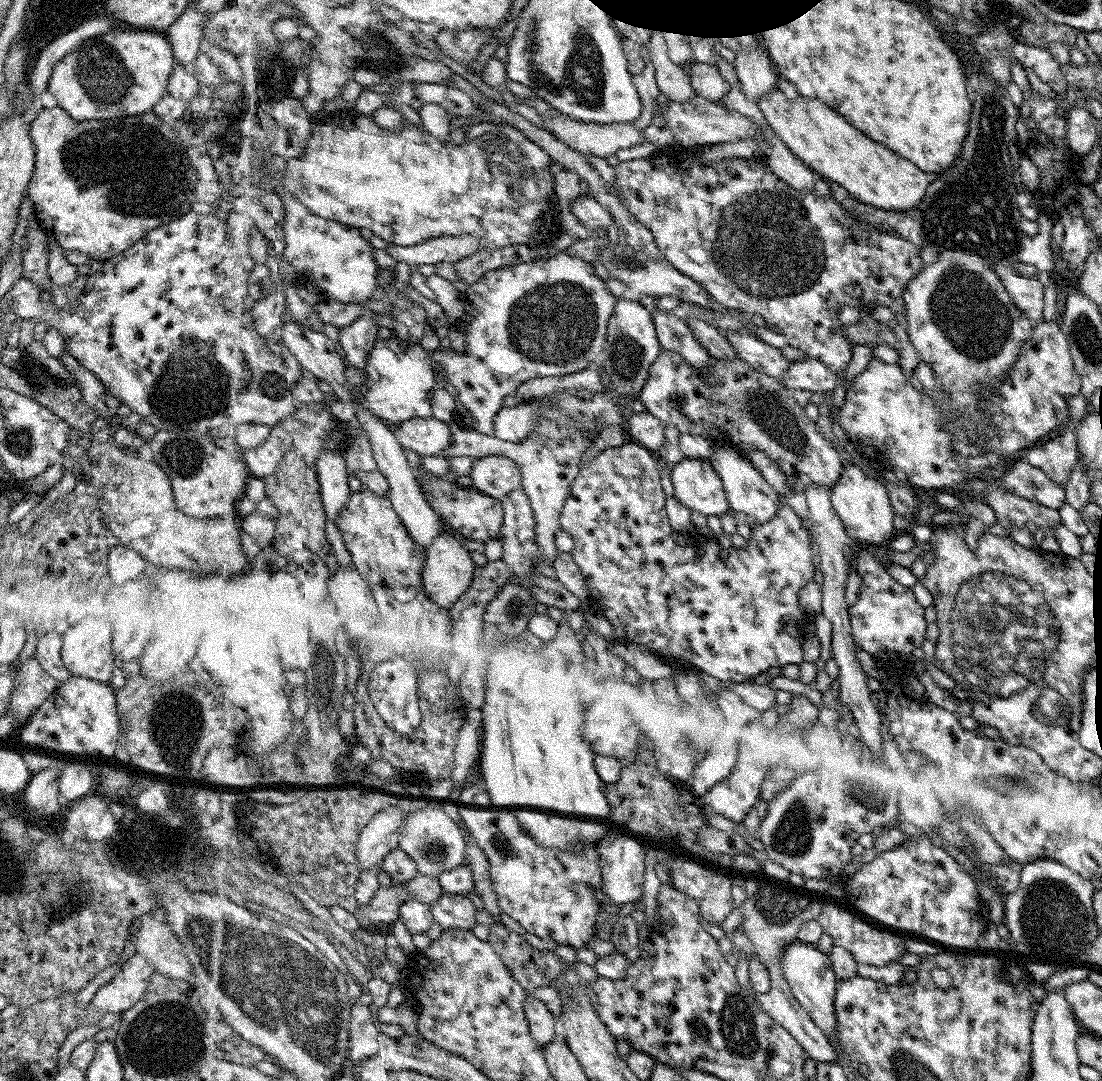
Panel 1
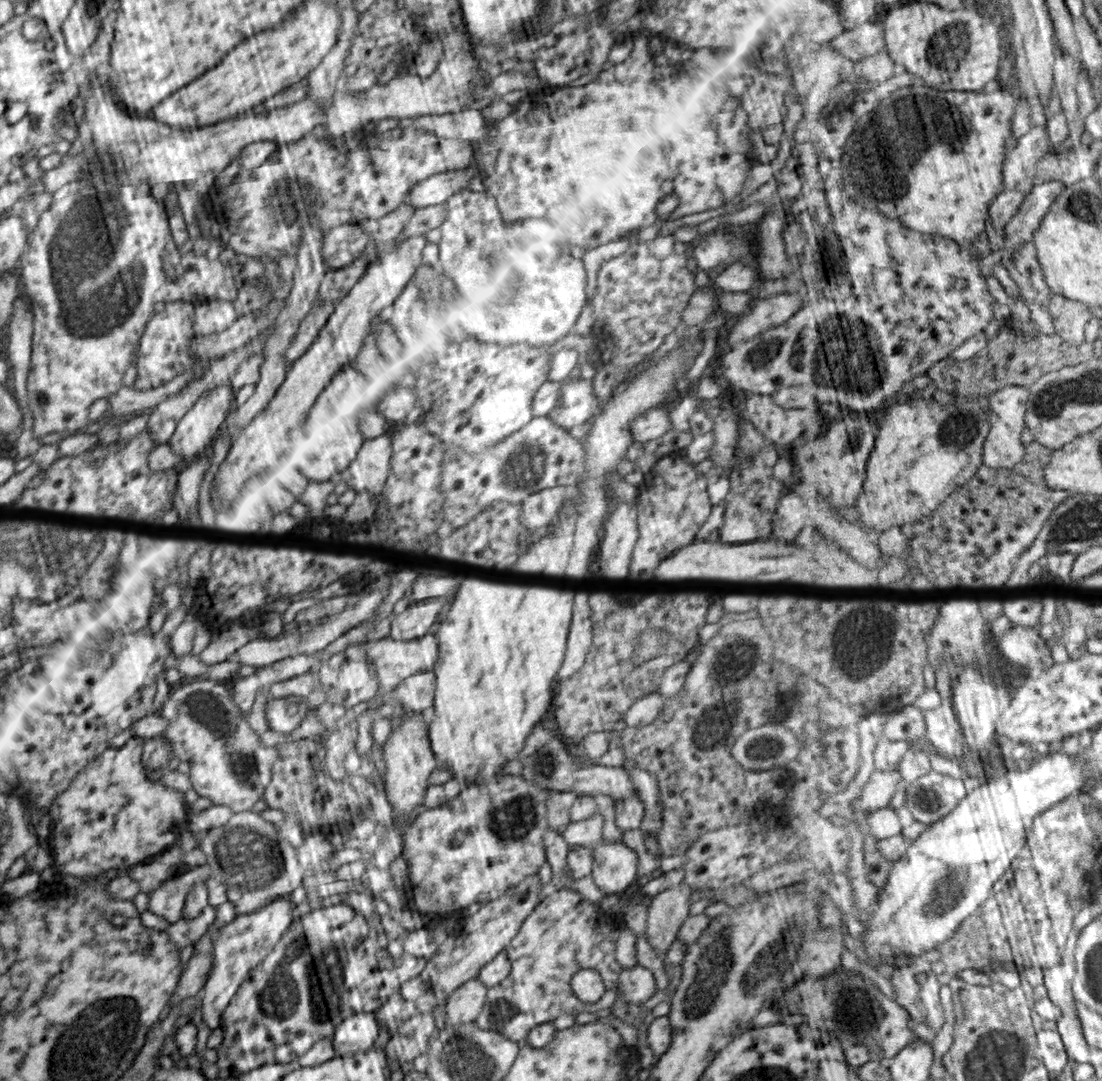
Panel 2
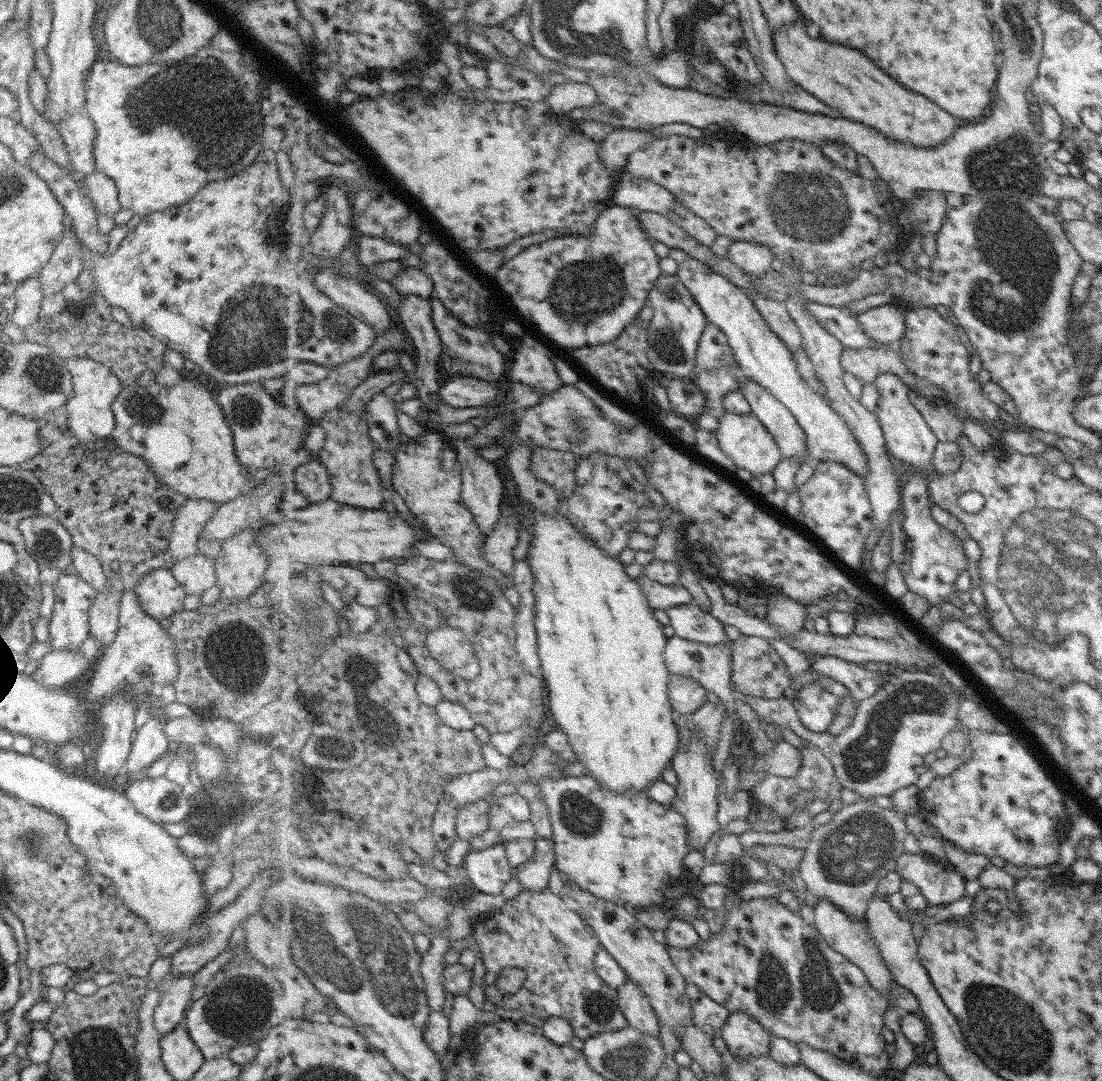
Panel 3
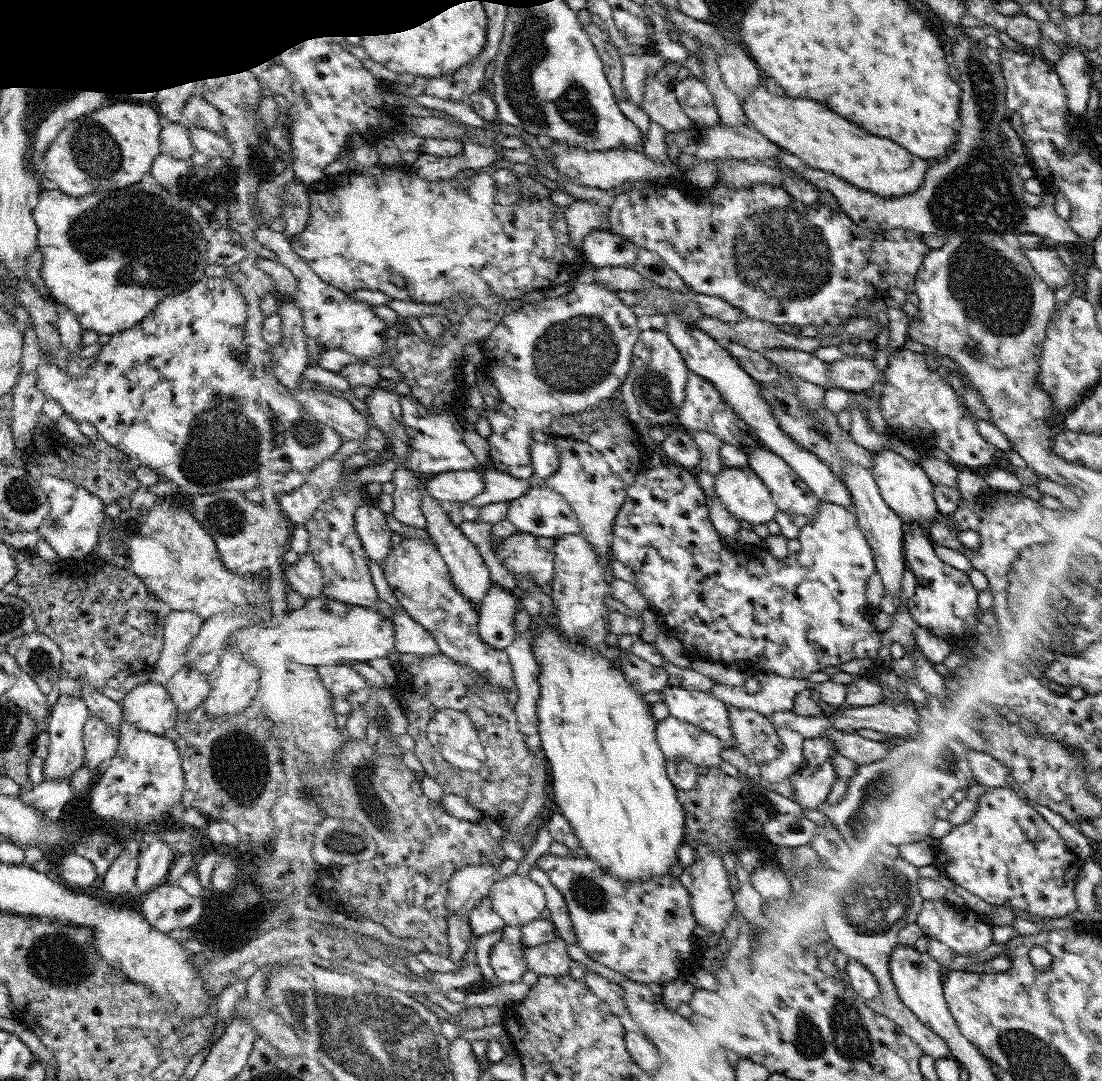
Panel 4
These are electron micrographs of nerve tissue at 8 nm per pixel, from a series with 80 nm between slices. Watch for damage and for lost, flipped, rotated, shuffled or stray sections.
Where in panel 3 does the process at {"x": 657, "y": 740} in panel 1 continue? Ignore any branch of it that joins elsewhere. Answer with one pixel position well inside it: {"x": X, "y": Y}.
{"x": 688, "y": 621}

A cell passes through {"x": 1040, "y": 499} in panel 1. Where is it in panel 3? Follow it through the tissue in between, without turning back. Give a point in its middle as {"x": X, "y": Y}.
{"x": 1100, "y": 413}

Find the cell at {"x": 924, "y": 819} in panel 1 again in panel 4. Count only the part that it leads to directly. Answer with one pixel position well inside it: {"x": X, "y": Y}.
{"x": 987, "y": 771}

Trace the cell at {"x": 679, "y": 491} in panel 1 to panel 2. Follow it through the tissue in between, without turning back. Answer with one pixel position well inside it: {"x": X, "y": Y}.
{"x": 332, "y": 443}

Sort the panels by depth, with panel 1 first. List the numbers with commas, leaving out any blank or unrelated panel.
1, 4, 3, 2

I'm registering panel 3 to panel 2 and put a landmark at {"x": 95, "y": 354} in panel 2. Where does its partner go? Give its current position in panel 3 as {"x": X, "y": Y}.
{"x": 1009, "y": 353}

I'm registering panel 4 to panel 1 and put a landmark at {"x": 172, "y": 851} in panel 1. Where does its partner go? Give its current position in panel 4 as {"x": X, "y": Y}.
{"x": 252, "y": 926}

